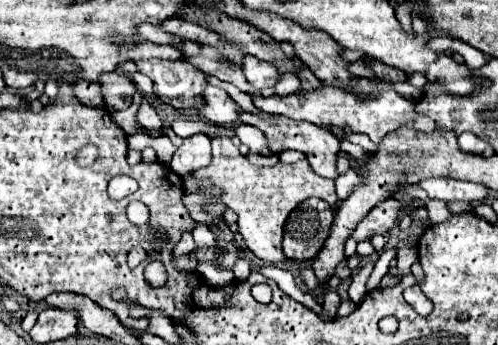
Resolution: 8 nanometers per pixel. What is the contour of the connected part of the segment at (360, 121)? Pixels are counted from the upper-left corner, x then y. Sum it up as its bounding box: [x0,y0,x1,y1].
[253,77,437,143]

